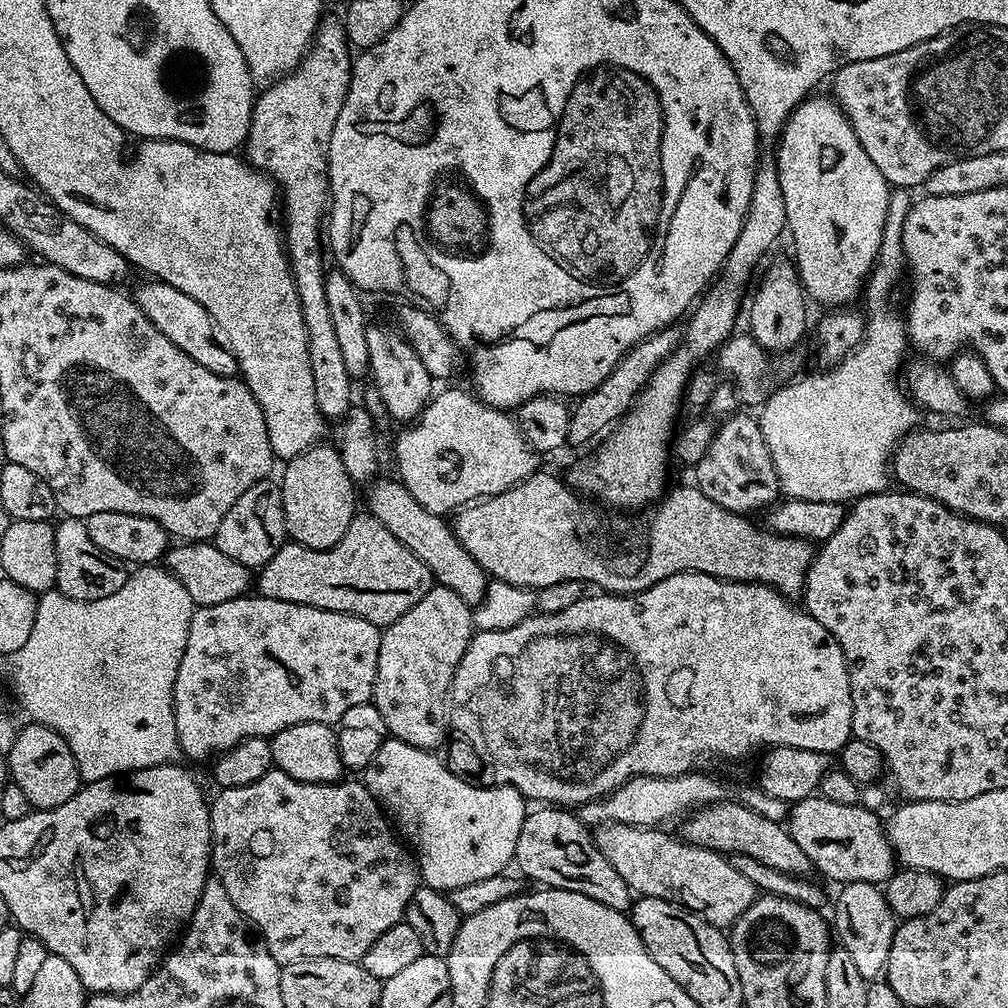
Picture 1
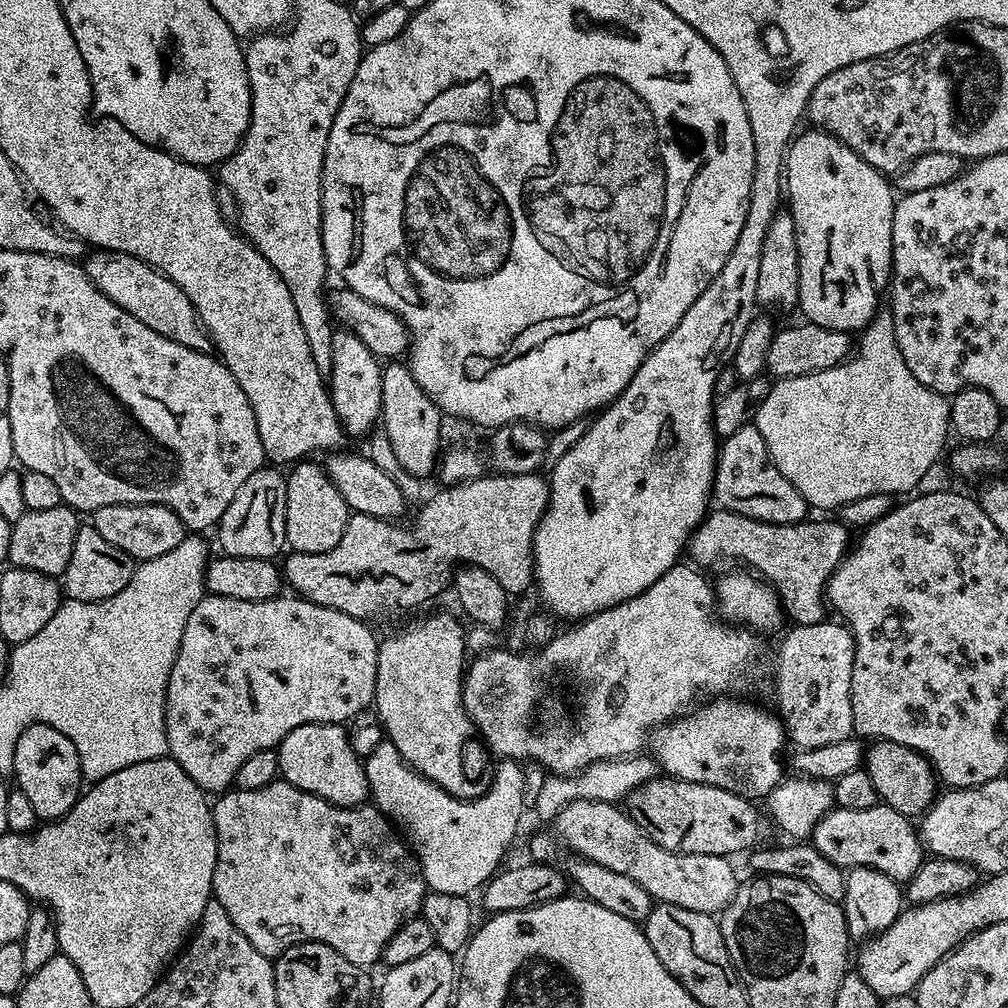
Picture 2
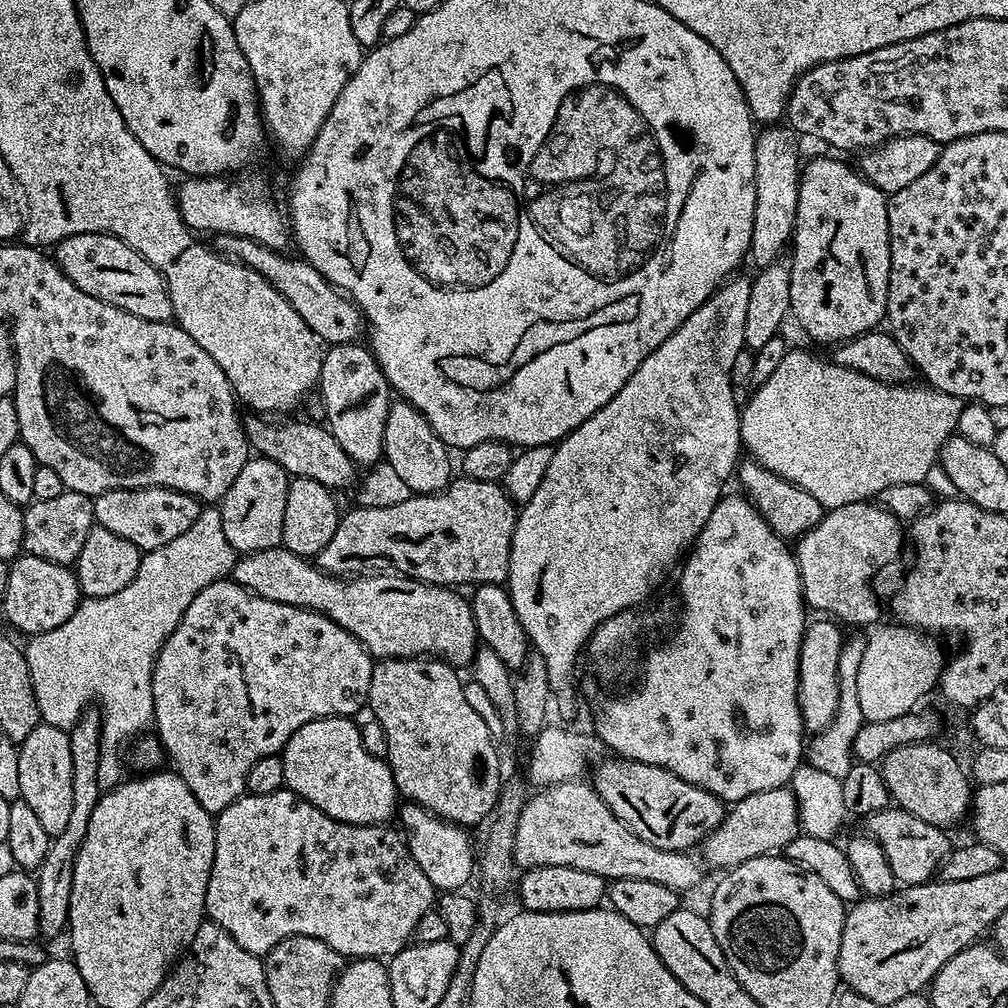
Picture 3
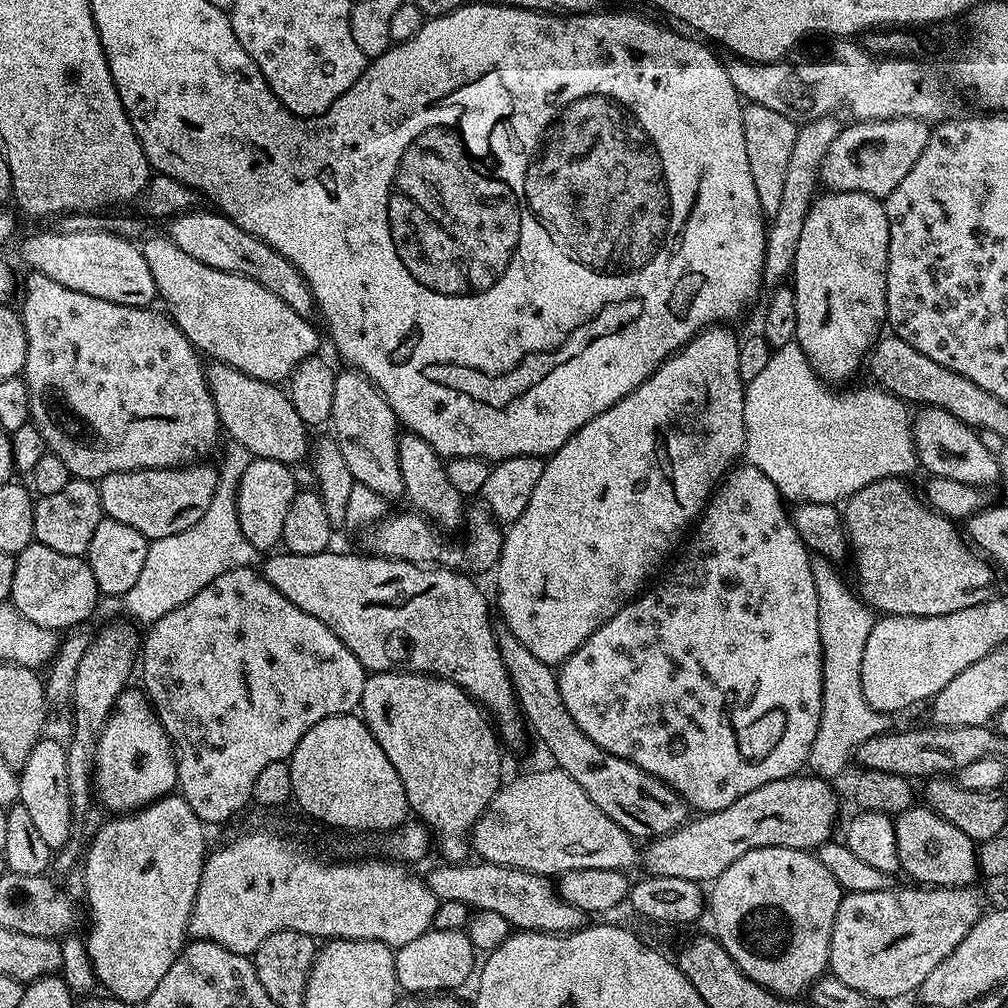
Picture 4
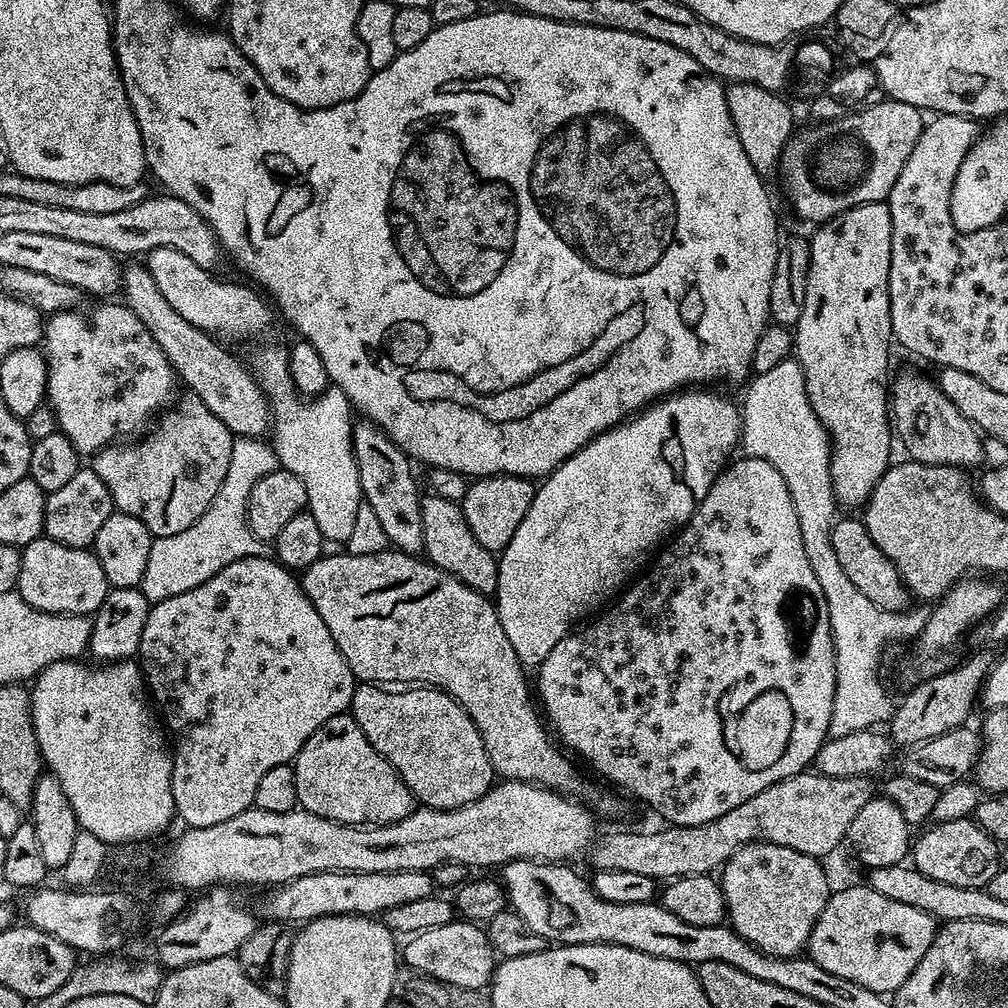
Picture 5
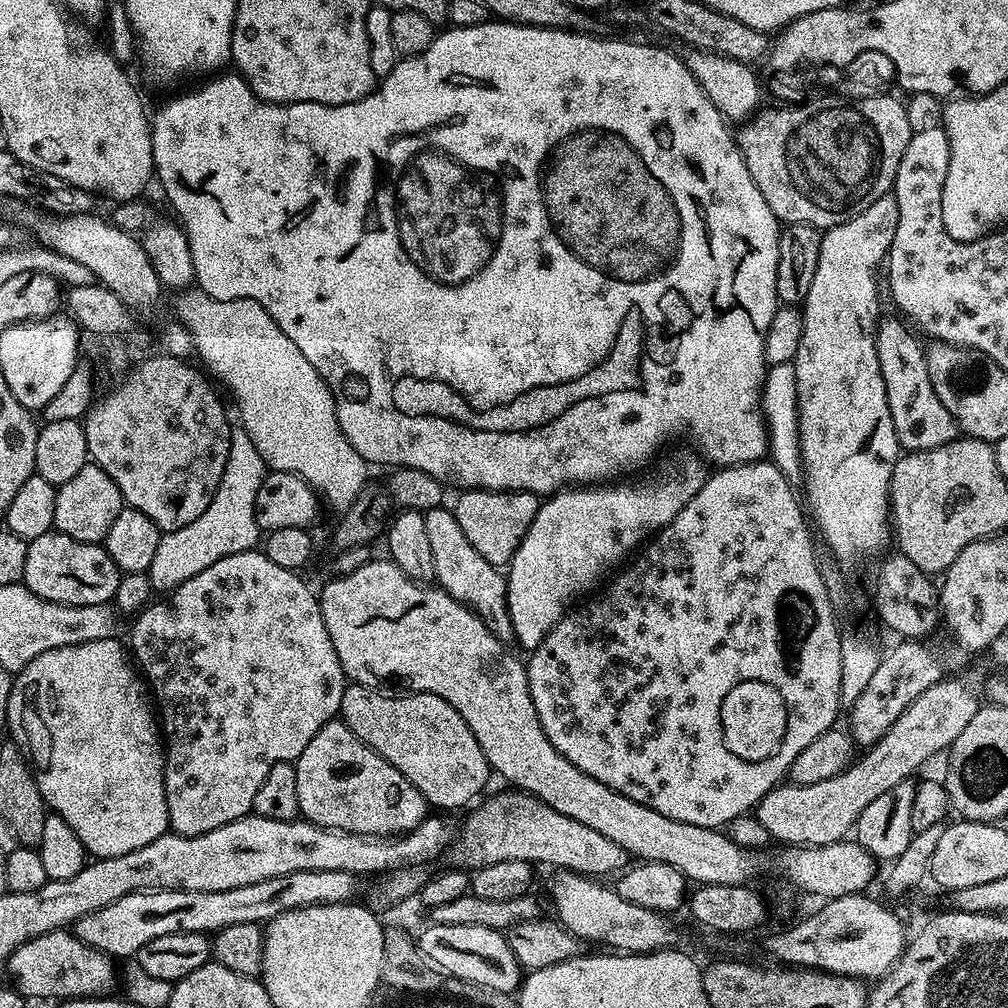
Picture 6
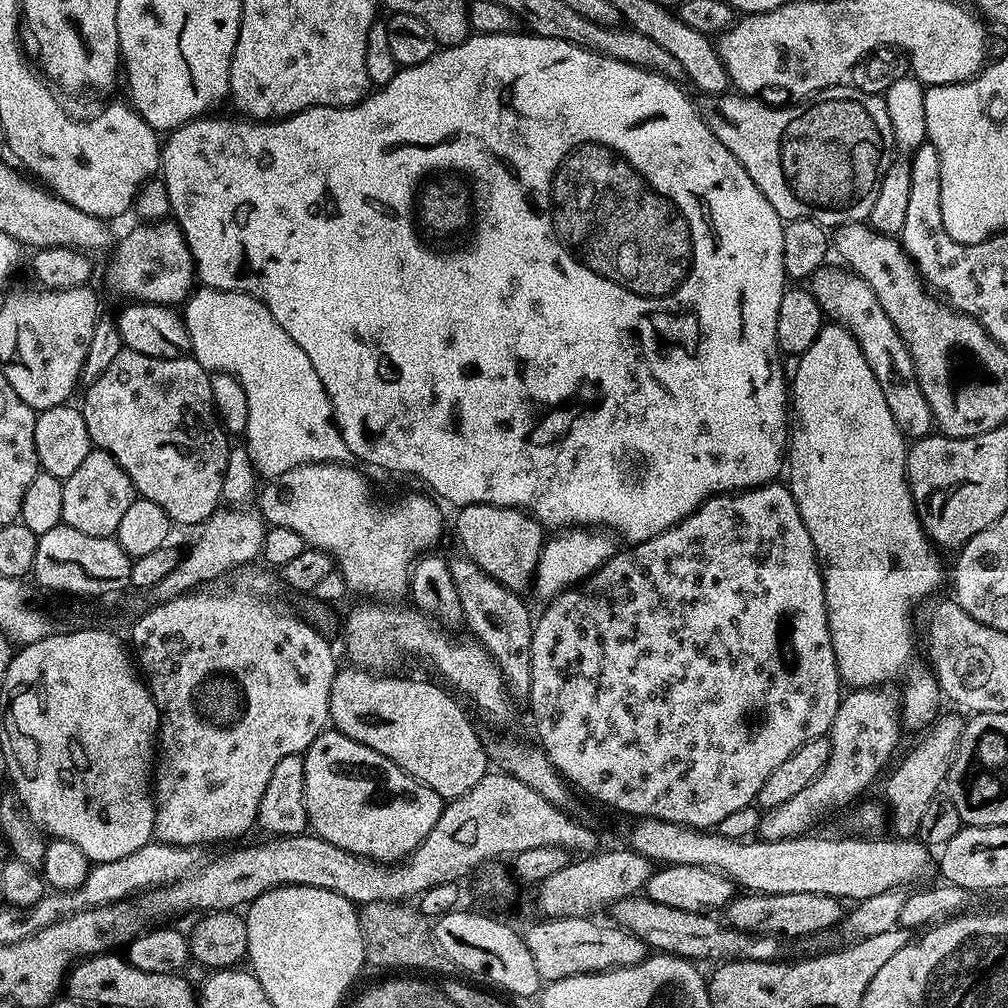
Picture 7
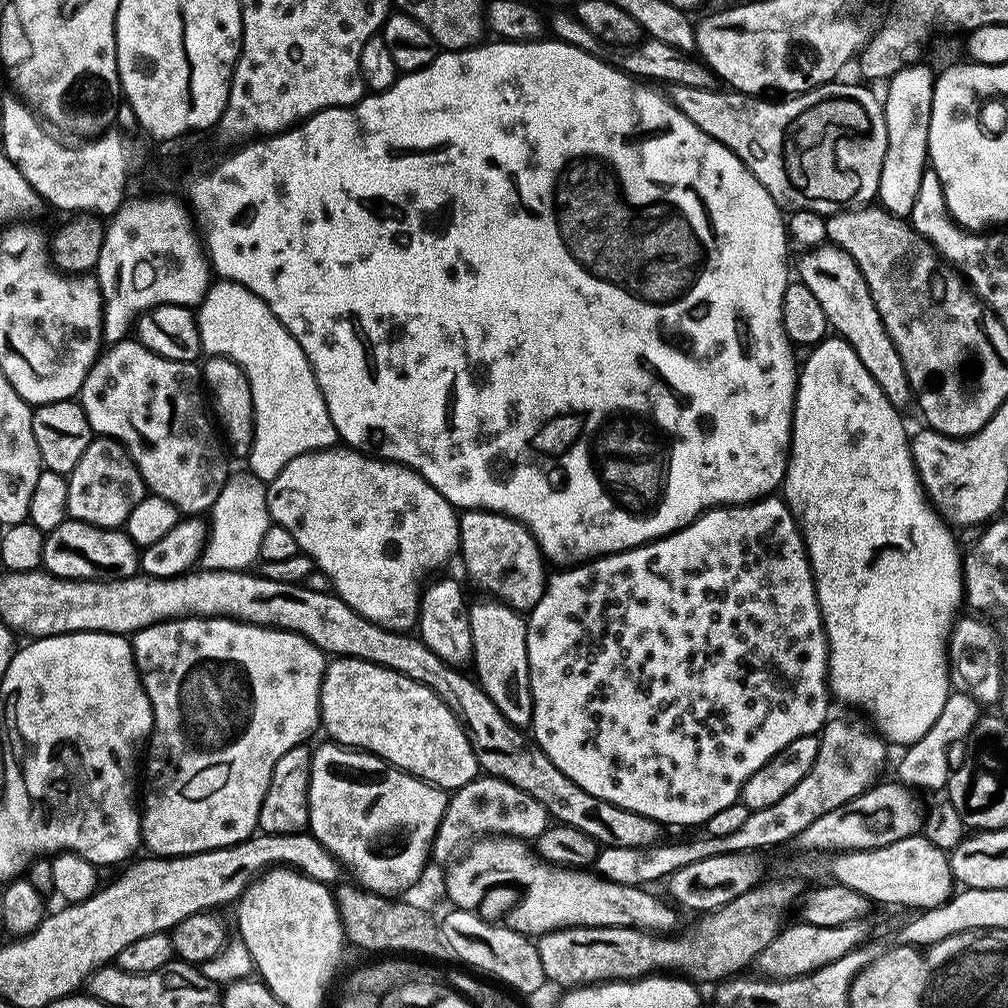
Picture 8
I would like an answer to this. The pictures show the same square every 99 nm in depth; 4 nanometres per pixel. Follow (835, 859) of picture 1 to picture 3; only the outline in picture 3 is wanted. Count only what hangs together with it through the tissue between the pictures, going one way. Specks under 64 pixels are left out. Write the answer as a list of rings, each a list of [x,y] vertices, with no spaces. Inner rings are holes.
[[[889,806],[881,812],[872,813],[867,817],[866,824],[867,835],[880,843],[890,862],[890,870],[901,885],[927,884],[941,871],[944,859],[950,851],[947,836],[949,833],[945,829],[922,822],[920,818],[897,806]]]

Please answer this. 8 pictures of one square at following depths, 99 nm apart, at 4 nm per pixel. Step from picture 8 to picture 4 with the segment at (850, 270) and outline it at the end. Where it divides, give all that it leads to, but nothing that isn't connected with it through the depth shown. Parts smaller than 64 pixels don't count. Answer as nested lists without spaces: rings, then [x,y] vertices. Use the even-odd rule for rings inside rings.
[[[921,407],[912,418],[912,437],[921,469],[925,468],[933,477],[941,476],[987,489],[995,480],[1001,479],[1000,462],[997,453],[982,446],[979,436],[977,429],[941,408]]]

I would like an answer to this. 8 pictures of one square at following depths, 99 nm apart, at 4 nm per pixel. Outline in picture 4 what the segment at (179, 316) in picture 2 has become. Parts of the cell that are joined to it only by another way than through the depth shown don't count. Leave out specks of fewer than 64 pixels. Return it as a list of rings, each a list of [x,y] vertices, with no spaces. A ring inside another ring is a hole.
[[[38,232],[24,240],[25,269],[46,274],[58,286],[90,294],[90,298],[147,308],[157,299],[154,274],[150,274],[149,257],[132,244],[131,239],[114,232]]]

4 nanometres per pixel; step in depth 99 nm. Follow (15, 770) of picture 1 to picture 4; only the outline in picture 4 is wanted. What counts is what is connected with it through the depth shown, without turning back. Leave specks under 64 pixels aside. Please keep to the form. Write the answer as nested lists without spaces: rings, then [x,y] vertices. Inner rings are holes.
[[[42,738],[30,750],[30,758],[26,758],[23,768],[19,769],[20,799],[19,803],[26,806],[30,813],[30,819],[38,829],[40,837],[53,850],[59,850],[66,846],[68,840],[73,839],[72,823],[74,817],[70,806],[70,782],[66,778],[66,766],[68,765],[68,753],[65,745],[56,740]]]

